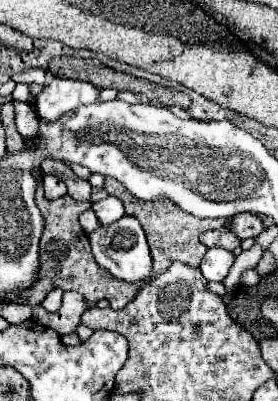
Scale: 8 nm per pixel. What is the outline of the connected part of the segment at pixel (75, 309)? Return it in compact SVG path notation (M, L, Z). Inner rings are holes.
M66 291L64 299L62 299L62 307L56 313L44 313L42 305L36 305L32 309L32 319L44 327L56 329L60 335L70 333L78 327L80 317L84 315L84 311L92 307L92 303L88 303L80 293L76 291Z

